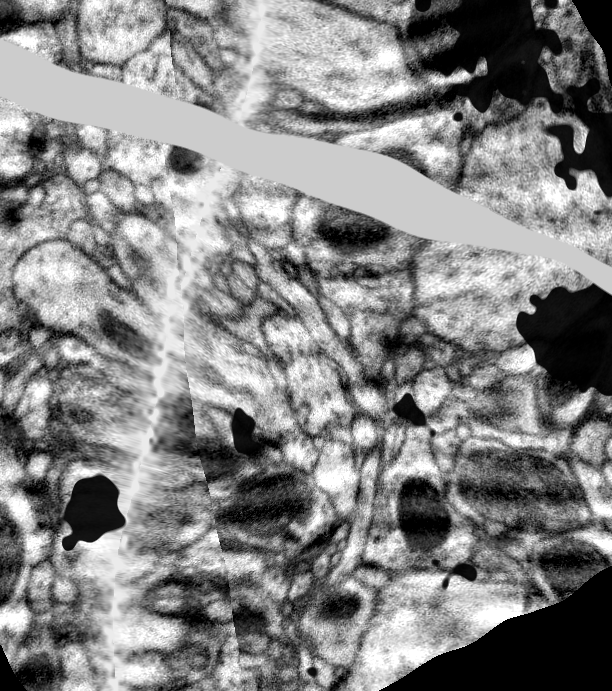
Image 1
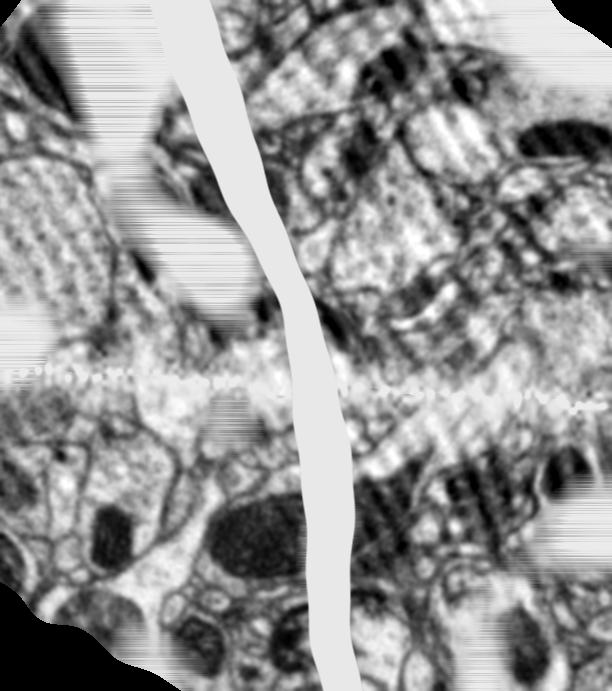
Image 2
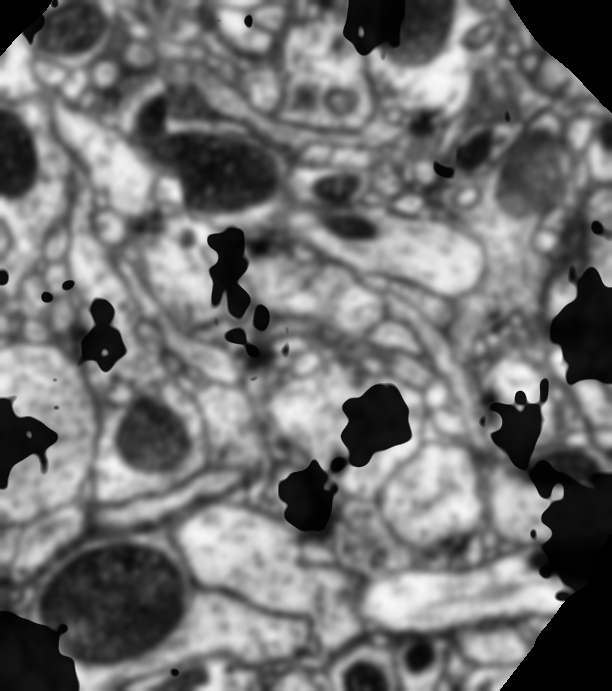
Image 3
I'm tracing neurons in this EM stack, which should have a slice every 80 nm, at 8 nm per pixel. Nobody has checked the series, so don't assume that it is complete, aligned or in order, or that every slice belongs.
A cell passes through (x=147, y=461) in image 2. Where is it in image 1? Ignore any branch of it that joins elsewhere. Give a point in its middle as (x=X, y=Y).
(x=411, y=522)

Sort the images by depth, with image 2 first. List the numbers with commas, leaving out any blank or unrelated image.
2, 3, 1

